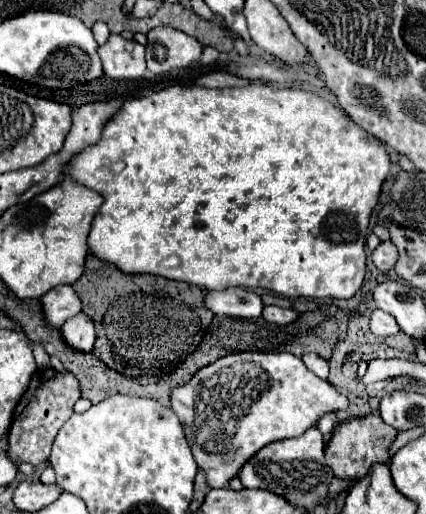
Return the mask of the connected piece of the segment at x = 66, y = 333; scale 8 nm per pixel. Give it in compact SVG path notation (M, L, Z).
M82 312L76 318L70 318L60 328L62 340L76 352L90 352L94 346L94 324Z

